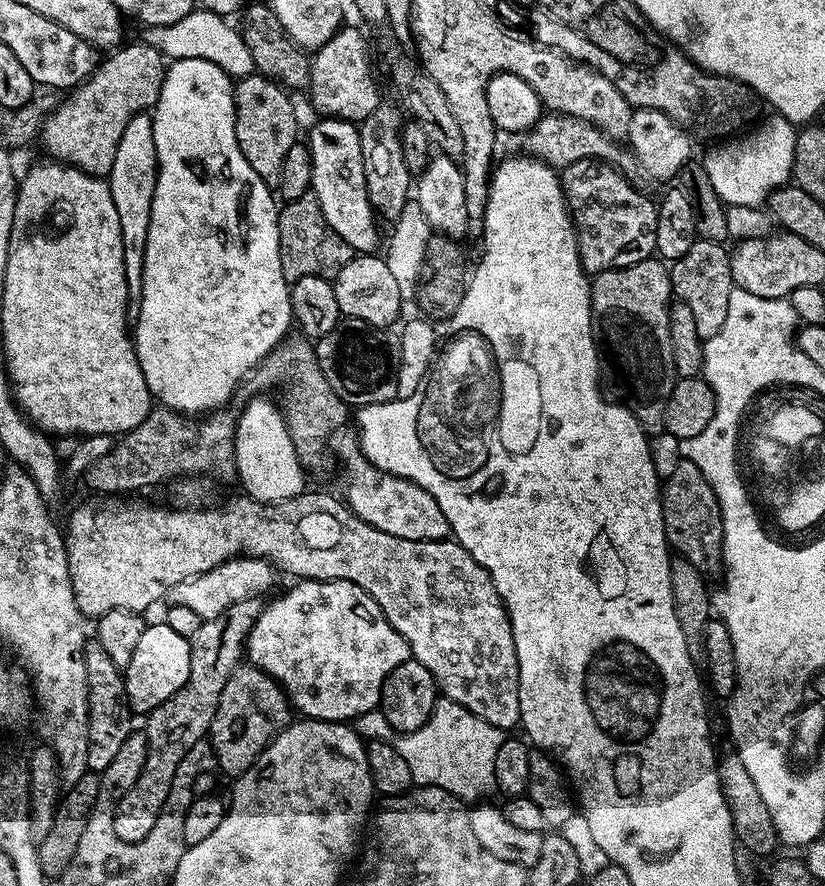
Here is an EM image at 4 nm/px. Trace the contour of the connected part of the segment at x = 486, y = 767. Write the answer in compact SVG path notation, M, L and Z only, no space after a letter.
M440 698L432 707L428 721L418 730L403 733L399 739L394 745L402 758L406 758L406 766L410 766L410 774L417 785L441 788L465 802L476 802L496 783L494 758L506 736L490 722L470 714L470 710L458 702Z

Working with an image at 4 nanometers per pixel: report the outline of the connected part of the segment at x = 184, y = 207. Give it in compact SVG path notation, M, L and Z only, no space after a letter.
M182 58L181 60L173 60L165 67L164 81L162 82L162 90L160 97L156 100L156 107L151 113L152 125L154 126L154 146L156 147L156 185L154 186L154 198L150 206L150 224L146 230L146 246L144 247L144 265L142 266L142 286L138 303L140 303L140 313L134 316L134 343L136 346L136 357L138 358L138 366L142 366L142 374L146 378L146 386L150 390L153 401L159 402L163 407L172 409L173 412L181 413L189 418L195 417L197 414L207 414L223 409L224 404L236 392L236 387L251 373L258 365L264 361L267 356L280 345L281 340L289 335L290 329L293 327L294 317L292 314L292 294L290 291L290 283L283 277L282 263L279 258L279 222L277 220L278 200L274 195L273 189L266 182L262 182L262 178L258 178L258 174L254 174L254 166L250 166L250 162L246 162L246 158L242 154L242 150L238 146L238 138L236 137L236 94L234 91L233 77L229 76L220 69L214 62L203 61L202 58Z

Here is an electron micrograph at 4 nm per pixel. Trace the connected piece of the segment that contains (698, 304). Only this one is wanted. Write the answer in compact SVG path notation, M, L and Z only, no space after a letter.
M697 238L689 252L674 261L670 268L672 290L675 299L681 304L690 306L694 313L694 322L698 325L701 341L708 340L726 322L730 310L730 294L734 287L732 282L732 257L724 244L715 244L709 240Z

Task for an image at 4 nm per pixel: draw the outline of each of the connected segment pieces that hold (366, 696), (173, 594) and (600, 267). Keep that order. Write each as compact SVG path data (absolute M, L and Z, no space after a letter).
M301 579L299 582L293 584L296 585L289 592L282 593L277 600L272 600L269 604L265 603L261 607L260 616L254 622L254 626L248 635L246 645L247 663L251 664L253 668L262 669L267 676L272 677L283 688L285 696L288 697L289 705L301 717L309 720L352 722L355 721L357 716L365 716L367 712L377 711L380 703L380 695L382 694L382 686L386 682L386 678L395 668L402 666L410 659L406 638L402 638L402 634L398 634L398 630L394 630L394 626L390 626L390 622L384 617L382 610L378 606L378 602L374 602L374 598L370 598L370 594L366 590L362 590L362 586L354 586L354 582L346 582L345 580Z
M239 555L214 566L214 570L206 570L186 582L178 582L178 586L168 591L166 600L168 604L187 606L189 610L194 610L201 621L209 620L238 602L261 597L261 593L272 584L272 572L274 573L273 565L267 560L258 556Z
M602 160L574 162L563 169L564 196L576 225L580 261L589 274L634 266L656 252L656 209L619 168Z

